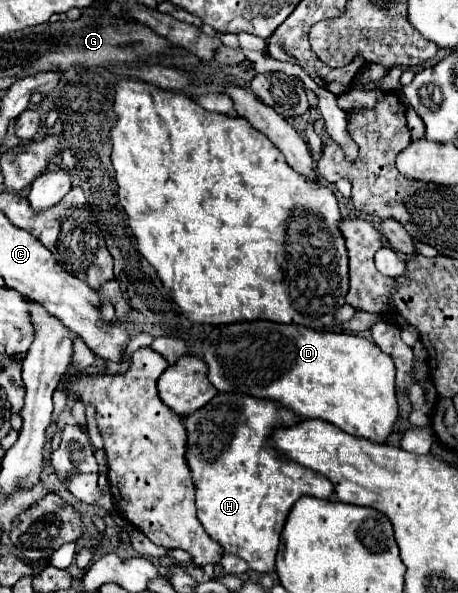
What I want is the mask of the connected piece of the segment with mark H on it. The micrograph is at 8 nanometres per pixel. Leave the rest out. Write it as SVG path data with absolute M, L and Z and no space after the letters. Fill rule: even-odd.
M216 394L214 400L202 406L198 412L184 416L184 426L188 434L186 444L186 464L192 472L192 480L196 486L196 508L198 520L206 528L206 532L222 546L224 554L236 554L248 562L248 566L256 572L268 574L274 570L276 552L280 546L280 534L286 522L286 516L294 502L302 496L330 498L334 494L332 482L304 466L288 460L278 450L266 446L266 438L276 426L296 424L300 416L292 410L274 404L270 400L258 400L242 394Z

